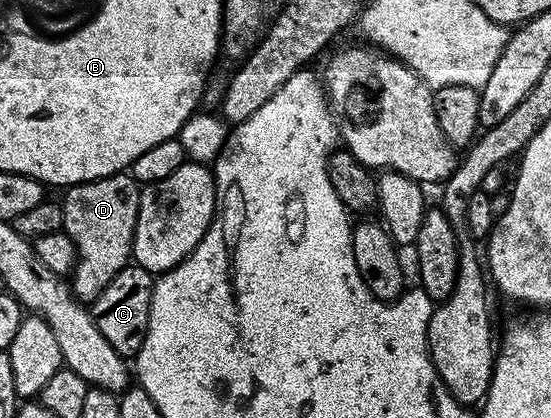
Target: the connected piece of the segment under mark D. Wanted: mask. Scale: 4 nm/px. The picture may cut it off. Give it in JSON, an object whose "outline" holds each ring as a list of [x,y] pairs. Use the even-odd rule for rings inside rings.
{"outline":[[[121,173],[95,179],[89,183],[75,184],[63,192],[62,206],[64,209],[64,232],[74,241],[76,246],[76,266],[72,268],[70,276],[70,286],[72,294],[81,303],[91,304],[93,299],[118,277],[118,273],[126,266],[129,266],[132,259],[132,242],[136,232],[136,222],[138,221],[138,209],[140,208],[140,193],[142,187],[132,178],[131,174]]]}

